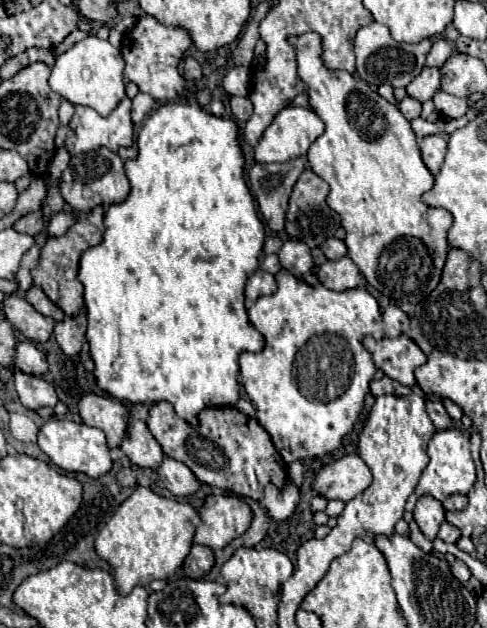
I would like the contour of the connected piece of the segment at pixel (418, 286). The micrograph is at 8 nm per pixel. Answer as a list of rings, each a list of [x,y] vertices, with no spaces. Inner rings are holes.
[[[309,31],[309,33],[301,33],[301,35],[291,35],[291,37],[289,37],[289,43],[291,43],[291,47],[293,47],[295,53],[297,53],[297,75],[299,75],[301,81],[305,83],[305,91],[307,91],[307,97],[309,97],[309,107],[311,107],[311,109],[321,117],[321,121],[325,123],[325,133],[323,133],[321,137],[317,137],[317,141],[309,147],[307,159],[309,159],[309,163],[311,163],[311,169],[313,169],[321,179],[325,179],[325,181],[329,183],[329,187],[331,187],[331,191],[329,191],[329,195],[327,195],[327,205],[329,205],[333,211],[337,211],[337,213],[341,215],[341,225],[343,225],[343,229],[347,231],[345,245],[347,245],[347,249],[349,249],[349,257],[351,257],[351,259],[355,261],[355,265],[361,269],[361,273],[365,275],[365,279],[367,279],[377,291],[381,291],[385,297],[393,299],[395,303],[399,303],[399,301],[411,301],[411,303],[421,301],[423,297],[427,297],[427,295],[437,287],[437,283],[439,283],[439,279],[441,279],[441,271],[443,271],[445,257],[447,257],[447,251],[449,251],[447,231],[449,231],[449,227],[451,227],[451,223],[453,223],[453,217],[451,217],[451,213],[447,213],[445,209],[433,209],[433,207],[429,207],[429,205],[425,205],[425,203],[421,201],[422,195],[433,187],[433,175],[431,175],[431,171],[425,167],[425,163],[423,163],[423,159],[421,159],[421,153],[419,153],[419,147],[417,147],[417,141],[415,141],[415,133],[413,133],[409,121],[403,117],[403,113],[401,113],[395,105],[391,105],[389,101],[385,101],[379,93],[371,91],[369,85],[367,85],[363,79],[359,79],[359,77],[355,77],[353,73],[347,73],[347,71],[327,69],[325,63],[323,63],[323,57],[321,57],[321,53],[323,53],[323,41],[321,41],[319,33]]]

